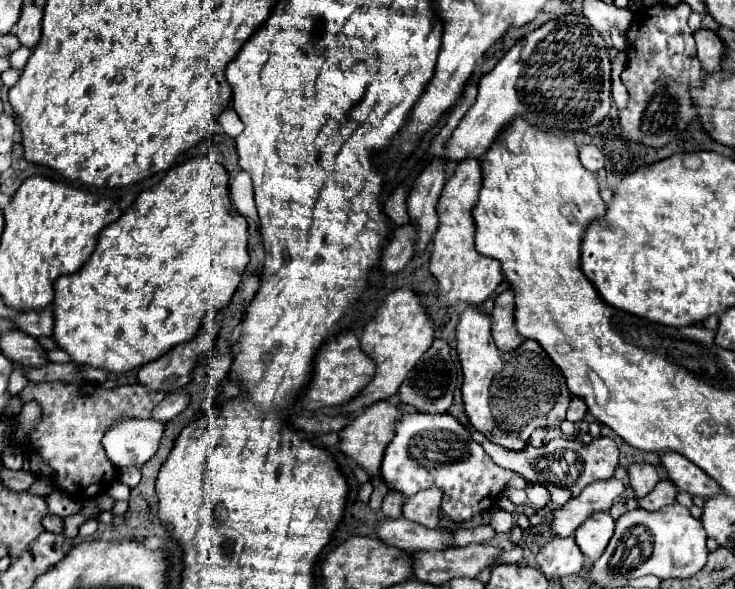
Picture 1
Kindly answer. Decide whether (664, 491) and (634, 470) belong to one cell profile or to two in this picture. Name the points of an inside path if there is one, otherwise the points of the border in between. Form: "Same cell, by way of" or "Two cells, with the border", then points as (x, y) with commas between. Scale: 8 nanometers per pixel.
Two cells, with the border (637, 499), (644, 498), (657, 485), (657, 482), (659, 482), (661, 476)

